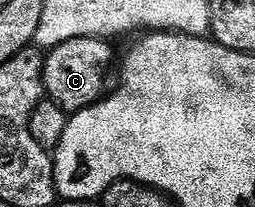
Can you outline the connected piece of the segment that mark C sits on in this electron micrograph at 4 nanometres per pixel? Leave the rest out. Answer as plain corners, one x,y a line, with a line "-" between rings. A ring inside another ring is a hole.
105,38
73,39
49,48
42,60
42,85
45,94
60,109
67,113
82,111
92,107
107,94
106,78
110,75
110,66
115,66
116,55
106,43

